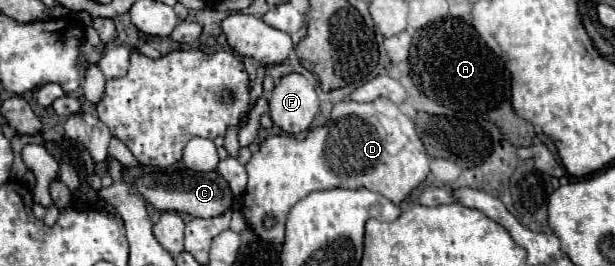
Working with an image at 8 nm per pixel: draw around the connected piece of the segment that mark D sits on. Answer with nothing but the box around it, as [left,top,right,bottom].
[241,97,429,245]

